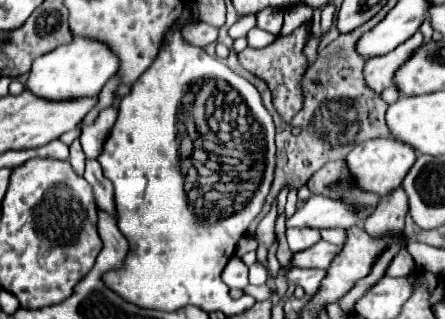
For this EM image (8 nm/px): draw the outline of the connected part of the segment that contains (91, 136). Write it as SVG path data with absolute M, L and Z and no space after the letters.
M106 107L100 111L98 119L94 121L94 125L90 127L82 127L82 135L80 135L80 143L82 143L82 149L86 155L92 155L92 153L100 153L102 147L104 147L104 141L114 125L118 117L118 109L116 107Z

